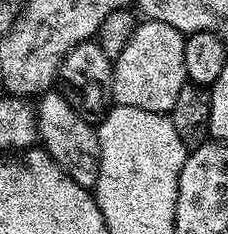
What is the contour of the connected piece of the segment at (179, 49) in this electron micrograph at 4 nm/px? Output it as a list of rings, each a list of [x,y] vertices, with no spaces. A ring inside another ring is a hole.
[[[143,20],[129,36],[129,44],[113,59],[111,97],[114,105],[170,115],[177,92],[188,85],[185,72],[185,35],[164,22]]]

